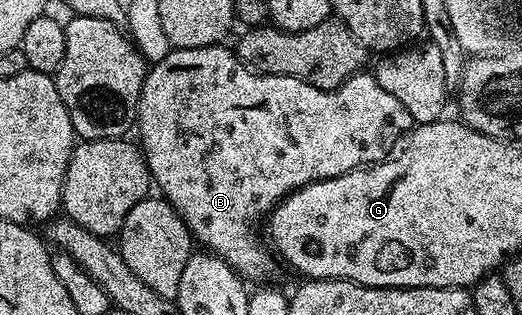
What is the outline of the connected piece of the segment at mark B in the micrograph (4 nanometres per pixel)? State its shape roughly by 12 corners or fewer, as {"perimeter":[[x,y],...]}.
{"perimeter":[[227,45],[144,75],[148,173],[241,278],[293,190],[385,161],[410,112]]}

